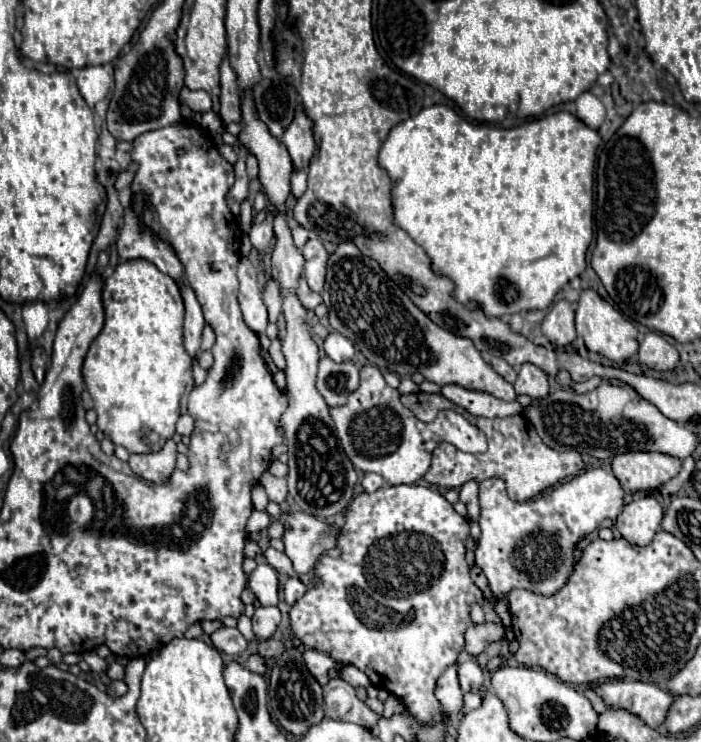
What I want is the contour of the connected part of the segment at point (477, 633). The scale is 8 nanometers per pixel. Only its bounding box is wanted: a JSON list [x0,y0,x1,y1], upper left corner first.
[465,623,505,655]

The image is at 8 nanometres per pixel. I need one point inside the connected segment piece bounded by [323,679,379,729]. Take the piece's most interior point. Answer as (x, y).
(340, 702)

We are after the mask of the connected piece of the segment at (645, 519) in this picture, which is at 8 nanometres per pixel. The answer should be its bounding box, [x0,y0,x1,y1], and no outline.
[615,495,663,545]

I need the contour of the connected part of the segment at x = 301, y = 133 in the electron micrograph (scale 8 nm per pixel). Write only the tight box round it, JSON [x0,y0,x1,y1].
[281,109,315,171]

